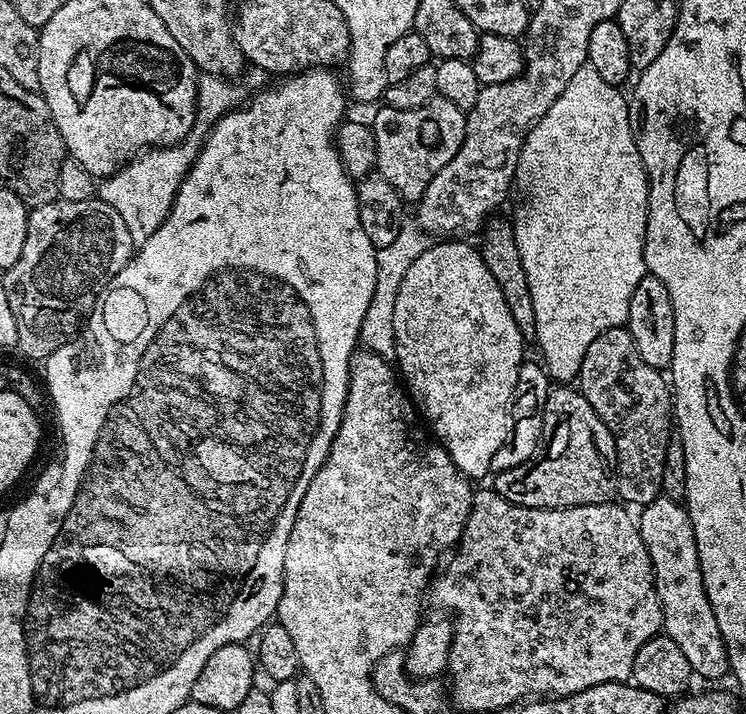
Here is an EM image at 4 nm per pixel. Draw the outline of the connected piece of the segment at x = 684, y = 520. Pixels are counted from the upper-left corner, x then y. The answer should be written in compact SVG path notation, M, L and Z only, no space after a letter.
M661 494L657 500L643 505L641 516L638 516L642 542L646 542L646 550L654 566L656 593L664 615L663 631L678 644L686 654L693 673L699 676L720 676L729 671L728 651L722 638L722 630L718 630L718 618L714 618L714 610L710 606L710 598L706 598L706 590L702 582L702 570L698 562L698 542L694 542L694 526L688 517L687 507L679 500Z

